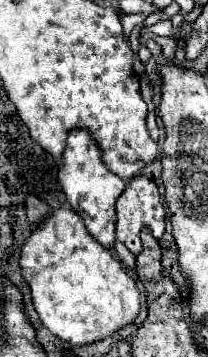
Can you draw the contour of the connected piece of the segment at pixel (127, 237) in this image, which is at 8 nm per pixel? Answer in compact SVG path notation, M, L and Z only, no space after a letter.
M136 176L130 180L130 184L126 186L126 190L122 192L122 196L118 198L116 202L116 216L118 216L118 222L116 222L116 238L134 254L138 256L136 252L142 250L142 244L140 244L140 230L144 226L148 226L152 230L152 236L154 238L162 238L164 234L164 228L166 228L166 212L164 212L164 206L162 206L162 200L160 200L160 192L158 192L158 186L148 180L146 176Z

